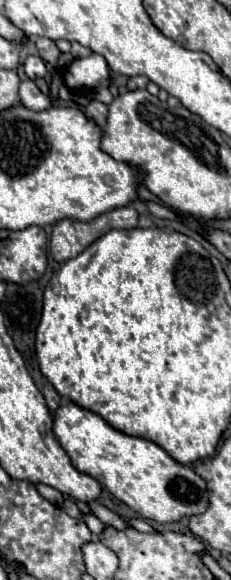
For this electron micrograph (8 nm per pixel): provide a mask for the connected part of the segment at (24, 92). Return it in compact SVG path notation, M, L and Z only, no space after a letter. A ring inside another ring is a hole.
M29 78L21 82L21 86L19 86L19 98L21 98L21 104L27 106L27 108L31 108L31 110L47 110L51 106L49 98Z

